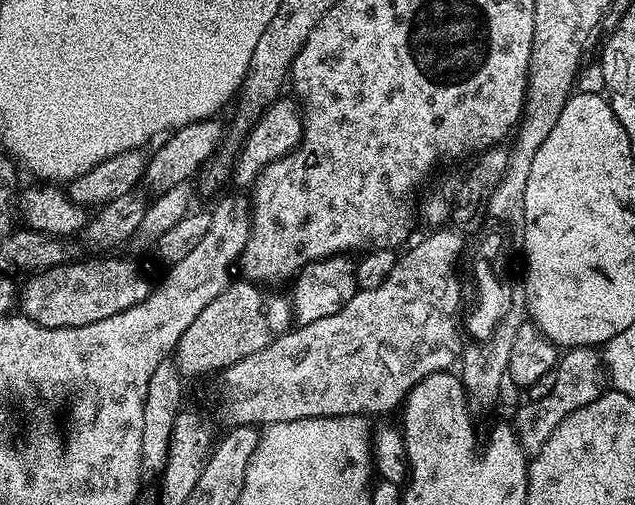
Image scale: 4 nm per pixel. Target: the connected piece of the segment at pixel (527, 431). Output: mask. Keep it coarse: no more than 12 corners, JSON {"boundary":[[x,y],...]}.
{"boundary":[[595,347],[559,357],[546,398],[516,412],[525,453],[546,446],[558,422],[602,393],[606,372]]}

